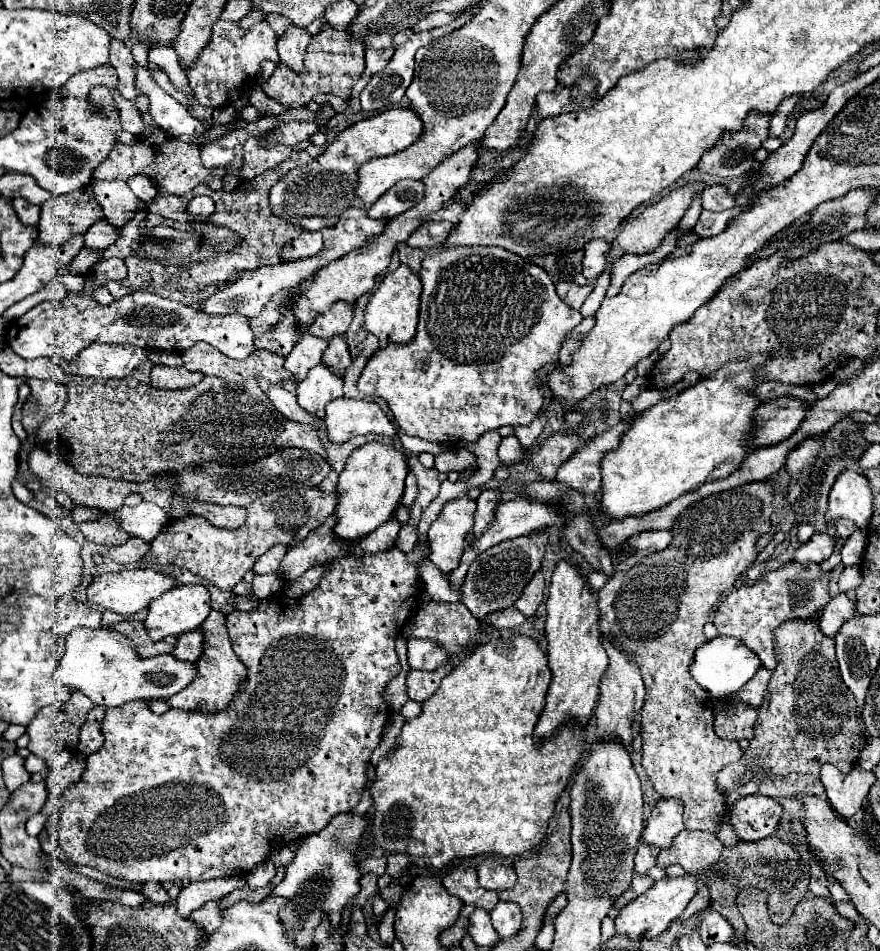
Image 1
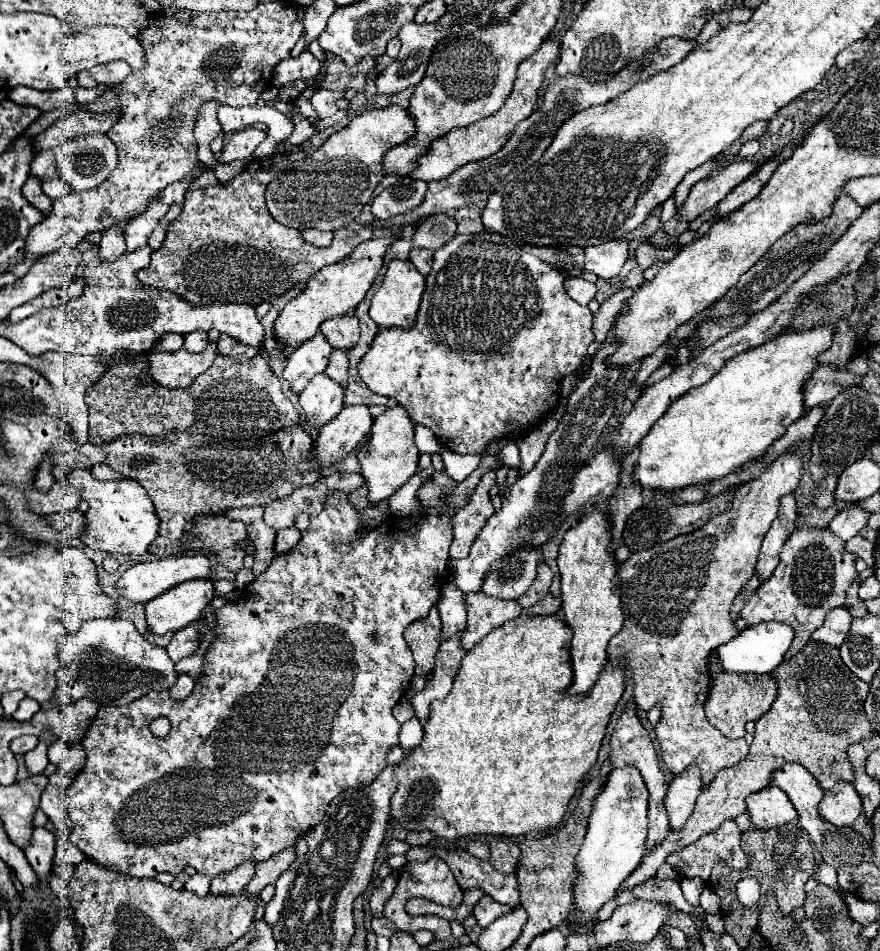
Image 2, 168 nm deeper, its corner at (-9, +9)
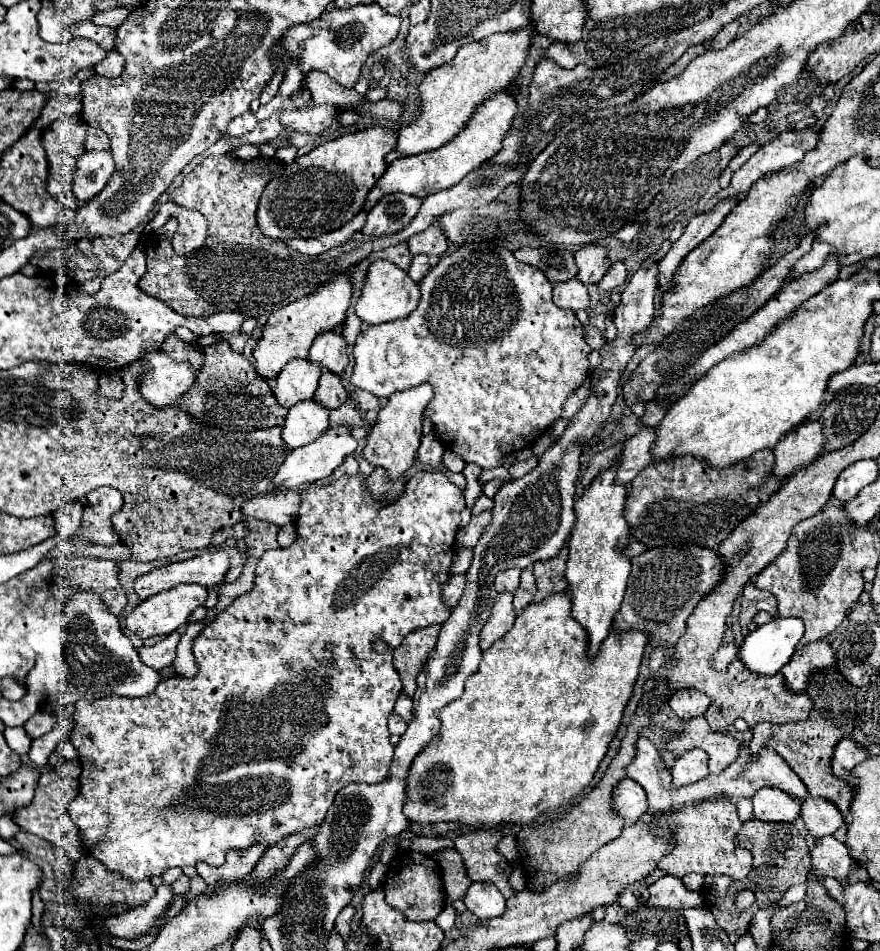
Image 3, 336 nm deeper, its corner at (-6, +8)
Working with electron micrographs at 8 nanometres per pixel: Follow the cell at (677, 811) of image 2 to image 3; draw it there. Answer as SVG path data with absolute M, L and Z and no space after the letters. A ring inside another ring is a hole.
M702 749L686 751L682 757L676 759L672 767L672 783L674 787L684 787L690 783L696 783L698 779L704 779L708 775L708 757Z

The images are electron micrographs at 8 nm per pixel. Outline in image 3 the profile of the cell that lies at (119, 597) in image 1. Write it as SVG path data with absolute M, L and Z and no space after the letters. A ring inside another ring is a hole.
M224 551L214 553L202 553L198 557L170 563L160 569L152 569L150 573L138 575L134 579L134 591L140 597L140 601L160 593L168 591L180 583L198 583L206 589L222 583L226 571L230 565L230 557Z

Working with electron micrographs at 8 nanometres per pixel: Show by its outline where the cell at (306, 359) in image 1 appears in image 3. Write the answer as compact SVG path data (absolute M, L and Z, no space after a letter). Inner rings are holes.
M306 357L306 361L290 361L290 365L286 365L286 369L282 369L282 373L278 375L278 381L276 381L274 395L276 395L278 403L282 407L290 409L298 401L314 397L320 375L322 375L322 371L314 369L314 365L310 365L308 357Z

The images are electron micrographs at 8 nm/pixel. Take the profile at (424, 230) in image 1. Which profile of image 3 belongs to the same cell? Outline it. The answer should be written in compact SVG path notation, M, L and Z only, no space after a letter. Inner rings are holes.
M438 223L430 225L428 229L412 235L408 239L408 249L412 255L444 255L446 249L448 249L448 239L446 235L442 233L442 227Z

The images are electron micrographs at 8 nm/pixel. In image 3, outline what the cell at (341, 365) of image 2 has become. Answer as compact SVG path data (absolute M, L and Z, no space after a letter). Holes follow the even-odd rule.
M324 371L320 377L320 383L318 383L318 389L314 393L314 399L328 409L336 409L346 401L346 397L348 397L348 393L342 387L340 375Z

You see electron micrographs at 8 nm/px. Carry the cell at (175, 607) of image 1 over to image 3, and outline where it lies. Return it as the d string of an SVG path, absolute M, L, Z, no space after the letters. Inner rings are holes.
M178 585L174 589L162 591L146 601L142 601L128 617L126 617L126 629L138 633L138 637L146 639L152 635L168 635L180 627L184 627L192 615L192 611L200 605L204 605L208 597L208 589L202 589L200 585Z

